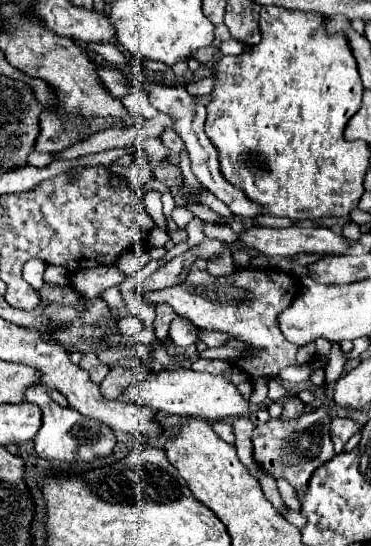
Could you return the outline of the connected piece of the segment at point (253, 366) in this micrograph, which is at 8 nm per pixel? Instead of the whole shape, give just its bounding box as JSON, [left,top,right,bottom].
[145,264,315,378]

